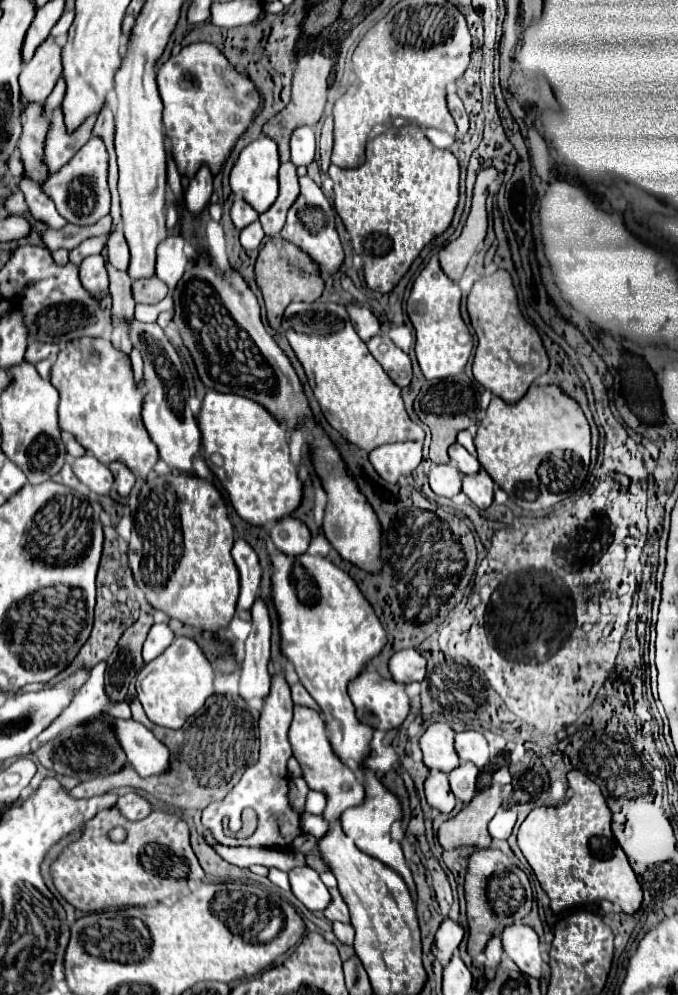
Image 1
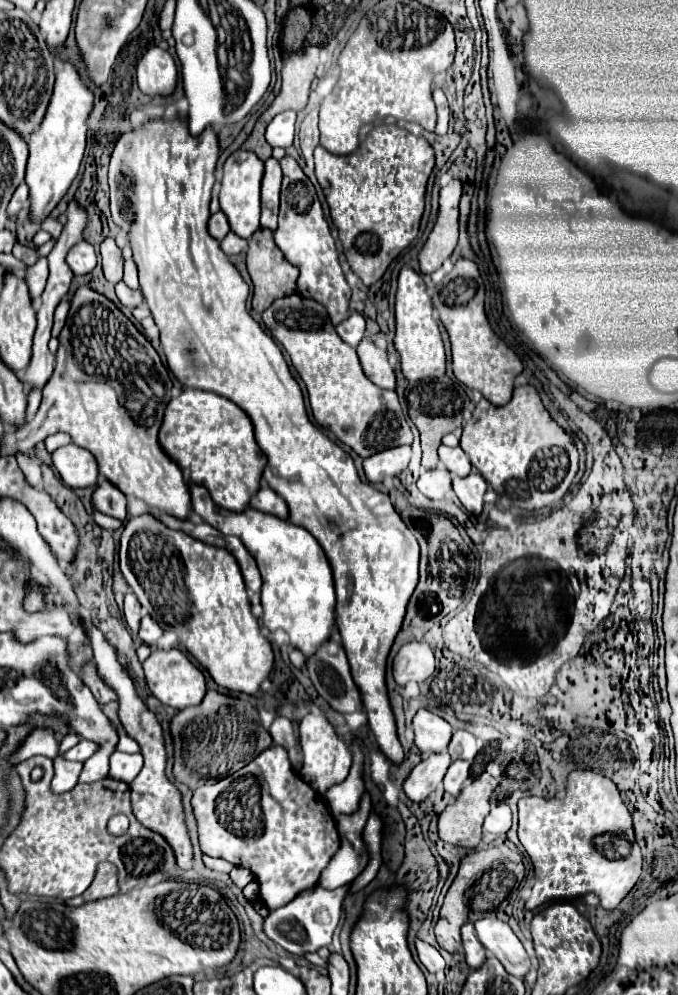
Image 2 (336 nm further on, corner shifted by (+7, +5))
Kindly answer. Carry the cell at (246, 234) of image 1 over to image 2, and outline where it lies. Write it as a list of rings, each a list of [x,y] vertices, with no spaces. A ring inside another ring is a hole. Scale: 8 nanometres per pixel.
[[[230,233],[226,239],[220,241],[220,249],[222,249],[226,255],[238,255],[238,253],[242,253],[246,247],[248,247],[248,241],[240,239],[240,237],[234,235],[234,233]]]

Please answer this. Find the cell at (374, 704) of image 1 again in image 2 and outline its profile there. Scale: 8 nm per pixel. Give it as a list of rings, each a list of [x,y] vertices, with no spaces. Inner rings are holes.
[[[330,639],[306,659],[306,671],[320,697],[340,713],[362,711],[362,697],[352,681],[344,647]]]

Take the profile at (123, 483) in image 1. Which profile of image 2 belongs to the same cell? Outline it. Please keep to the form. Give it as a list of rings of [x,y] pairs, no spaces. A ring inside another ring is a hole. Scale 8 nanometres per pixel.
[[[100,481],[92,495],[92,507],[94,511],[116,517],[120,521],[126,519],[126,497],[118,487],[110,485],[110,481]]]

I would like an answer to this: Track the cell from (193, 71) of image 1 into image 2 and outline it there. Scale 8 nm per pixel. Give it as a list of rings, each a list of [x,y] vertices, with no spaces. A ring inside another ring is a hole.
[[[150,47],[136,65],[136,81],[146,95],[170,95],[176,79],[176,63],[170,53],[160,47]]]

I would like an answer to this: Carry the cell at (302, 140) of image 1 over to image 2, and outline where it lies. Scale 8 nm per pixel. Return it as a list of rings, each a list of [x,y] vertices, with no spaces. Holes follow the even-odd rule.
[[[284,111],[280,115],[276,115],[268,129],[266,129],[266,141],[272,147],[290,147],[294,141],[294,127],[296,125],[296,113],[294,111]]]

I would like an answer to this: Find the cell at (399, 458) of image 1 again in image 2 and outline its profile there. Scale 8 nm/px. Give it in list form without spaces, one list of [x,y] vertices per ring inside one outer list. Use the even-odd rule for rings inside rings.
[[[394,447],[386,449],[382,453],[376,453],[374,457],[364,459],[364,471],[366,479],[370,483],[380,483],[384,477],[400,475],[410,463],[410,447]]]

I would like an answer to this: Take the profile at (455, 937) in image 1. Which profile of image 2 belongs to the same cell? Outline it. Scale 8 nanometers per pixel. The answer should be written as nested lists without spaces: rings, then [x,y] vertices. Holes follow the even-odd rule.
[[[418,939],[418,941],[416,941],[416,951],[418,951],[420,963],[422,963],[430,973],[438,973],[438,971],[444,969],[444,959],[442,959],[442,955],[438,953],[436,947],[432,947],[432,945],[428,945],[428,943],[424,943],[424,941]]]

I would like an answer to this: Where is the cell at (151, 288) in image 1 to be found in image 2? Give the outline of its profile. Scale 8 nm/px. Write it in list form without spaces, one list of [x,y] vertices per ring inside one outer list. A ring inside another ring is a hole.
[[[132,257],[124,259],[124,283],[132,289],[138,289],[138,269],[136,269],[136,263],[132,261]]]

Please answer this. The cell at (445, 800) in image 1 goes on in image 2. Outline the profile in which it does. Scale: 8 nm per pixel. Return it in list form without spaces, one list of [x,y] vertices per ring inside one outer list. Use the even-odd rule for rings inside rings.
[[[434,753],[424,757],[410,773],[404,783],[404,791],[412,801],[424,801],[444,779],[446,769],[450,767],[452,759],[448,753]]]

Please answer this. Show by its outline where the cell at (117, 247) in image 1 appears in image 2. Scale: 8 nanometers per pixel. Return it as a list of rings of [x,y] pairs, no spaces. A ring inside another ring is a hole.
[[[104,239],[100,245],[100,257],[102,257],[102,271],[106,281],[118,283],[122,281],[122,251],[114,243],[114,239]]]

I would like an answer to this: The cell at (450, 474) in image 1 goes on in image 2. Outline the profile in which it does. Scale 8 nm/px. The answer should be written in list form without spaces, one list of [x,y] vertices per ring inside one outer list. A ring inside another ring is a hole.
[[[438,465],[432,471],[426,471],[418,479],[418,489],[428,497],[428,499],[444,499],[452,491],[450,485],[450,473],[444,465]]]

